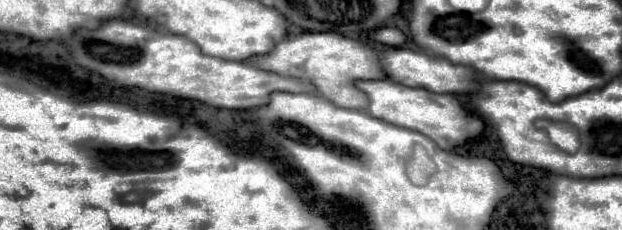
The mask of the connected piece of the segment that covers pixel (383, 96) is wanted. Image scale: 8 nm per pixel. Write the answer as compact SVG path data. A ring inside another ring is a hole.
M370 79L370 81L354 81L354 85L368 95L368 113L372 117L384 119L392 125L418 131L426 137L430 137L438 147L442 149L454 149L458 145L464 145L468 139L478 137L484 127L482 119L474 119L466 109L462 109L460 101L454 95L440 95L426 89L412 89L402 87L400 83L390 83L390 79Z

